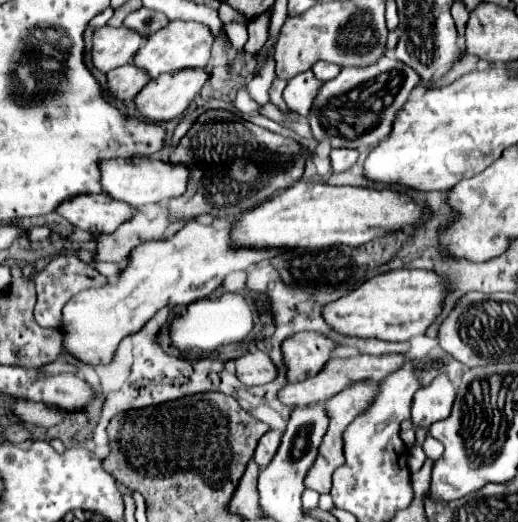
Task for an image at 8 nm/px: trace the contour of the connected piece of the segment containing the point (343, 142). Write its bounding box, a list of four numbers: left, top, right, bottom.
[310,58,420,148]

